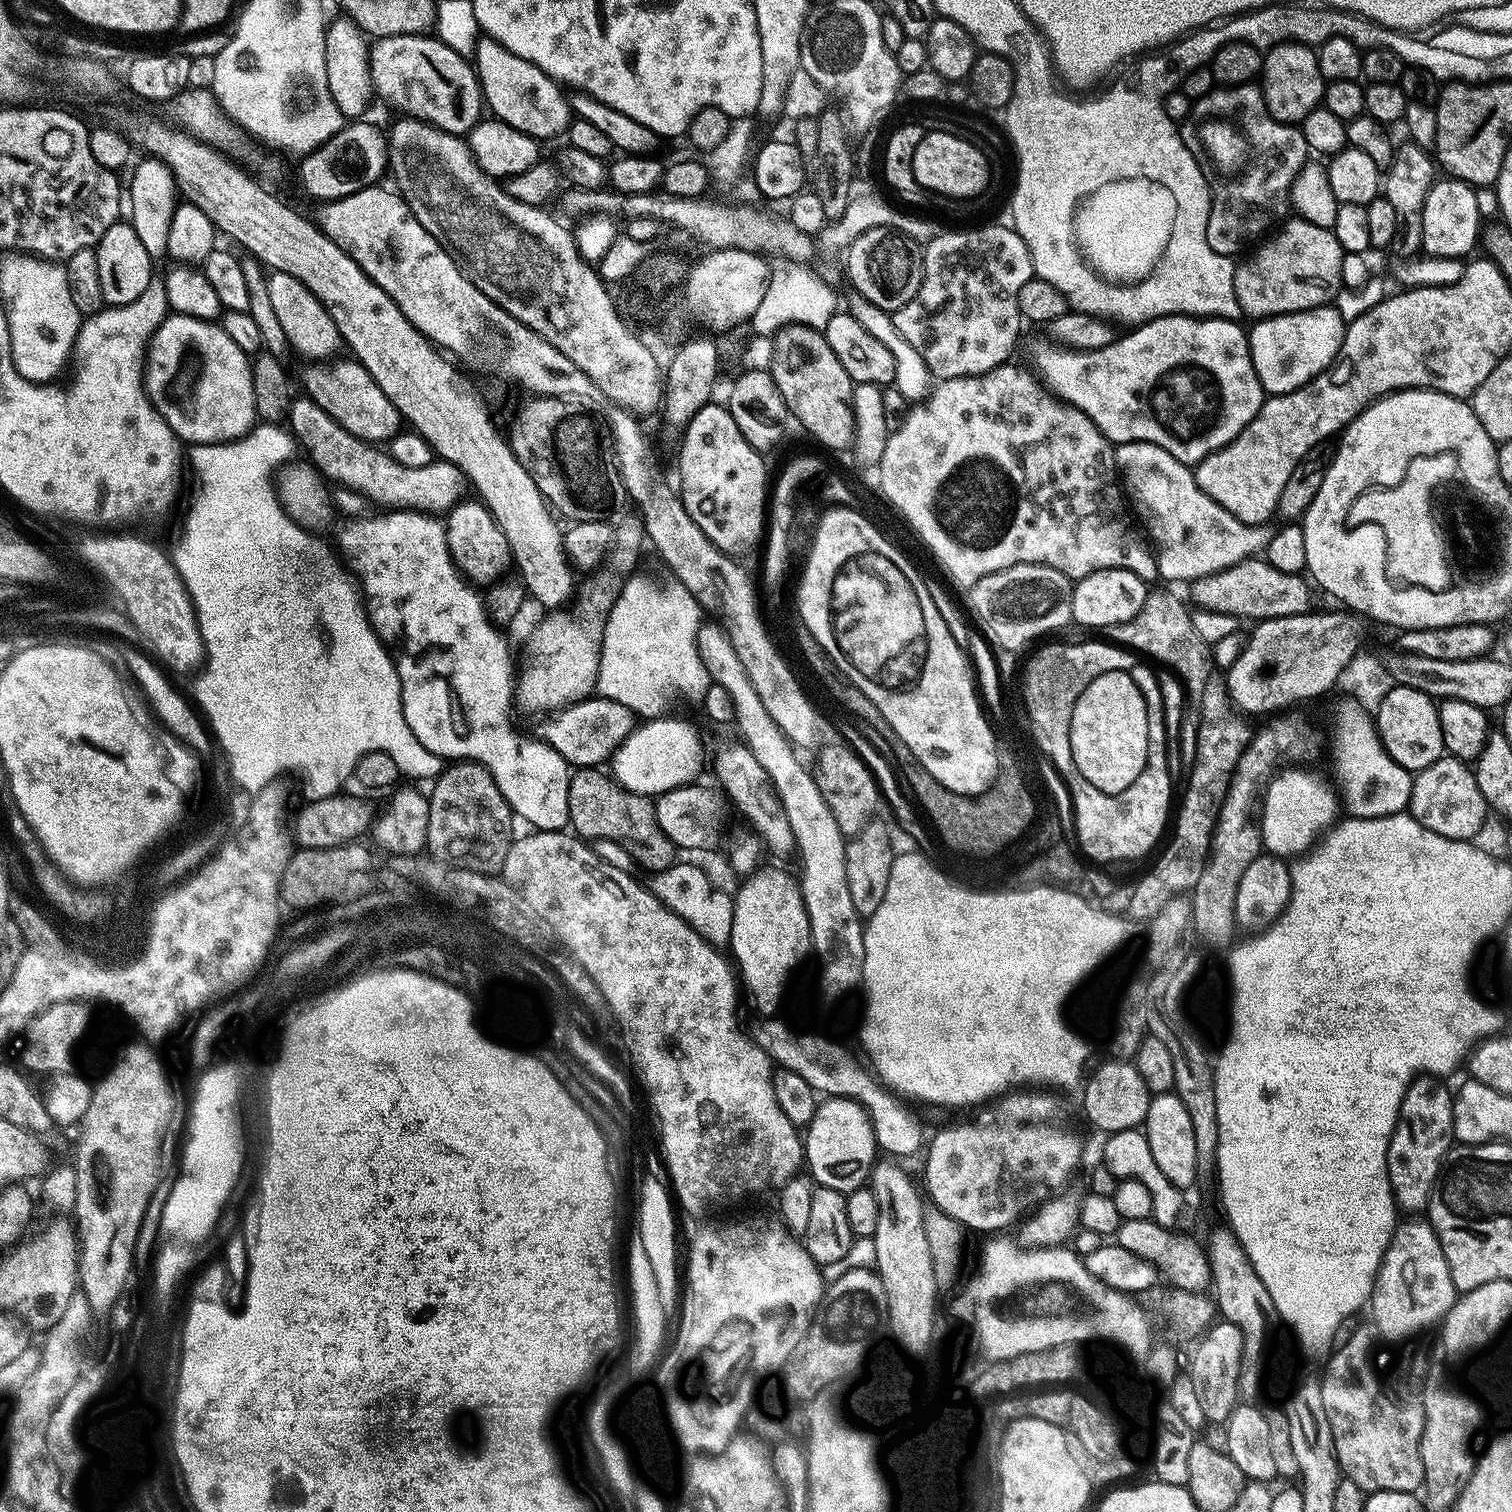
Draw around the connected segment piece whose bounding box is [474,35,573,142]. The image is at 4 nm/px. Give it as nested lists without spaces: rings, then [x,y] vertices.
[[[481,35],[476,41],[474,67],[480,80],[480,90],[484,97],[487,111],[495,119],[522,130],[528,136],[535,136],[537,141],[545,142],[551,136],[563,137],[573,119],[572,109],[568,106],[568,96],[562,91],[557,81],[551,80],[538,66],[510,54],[491,36]]]

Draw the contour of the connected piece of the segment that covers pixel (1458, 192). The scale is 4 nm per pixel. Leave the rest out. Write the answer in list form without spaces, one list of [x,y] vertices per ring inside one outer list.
[[[1440,178],[1433,183],[1422,210],[1422,248],[1427,255],[1464,258],[1475,244],[1477,247],[1482,236],[1482,217],[1476,194],[1477,189],[1463,180]]]

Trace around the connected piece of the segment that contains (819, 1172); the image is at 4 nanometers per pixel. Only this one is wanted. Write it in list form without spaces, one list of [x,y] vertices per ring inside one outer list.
[[[833,1096],[819,1101],[816,1114],[802,1136],[806,1168],[809,1168],[811,1179],[821,1188],[838,1190],[845,1194],[853,1192],[855,1188],[865,1187],[872,1175],[873,1165],[878,1160],[878,1145],[876,1135],[872,1129],[872,1119],[868,1112],[857,1100],[845,1100],[843,1096]]]

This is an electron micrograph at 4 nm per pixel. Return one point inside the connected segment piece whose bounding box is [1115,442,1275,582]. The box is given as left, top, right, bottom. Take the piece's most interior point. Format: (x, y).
(1193, 536)

